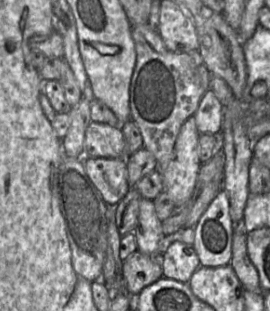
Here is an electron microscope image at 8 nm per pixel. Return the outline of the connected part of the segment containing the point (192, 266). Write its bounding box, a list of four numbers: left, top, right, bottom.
[160,239,201,283]

